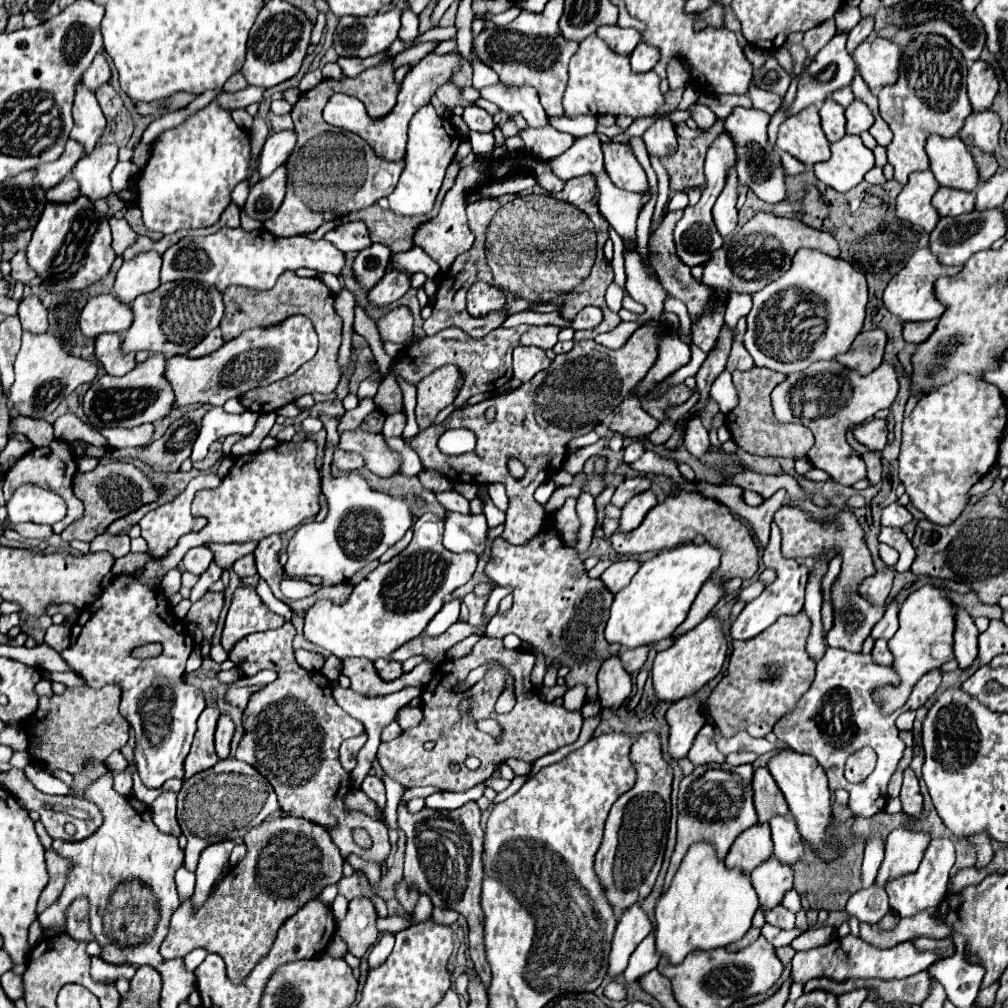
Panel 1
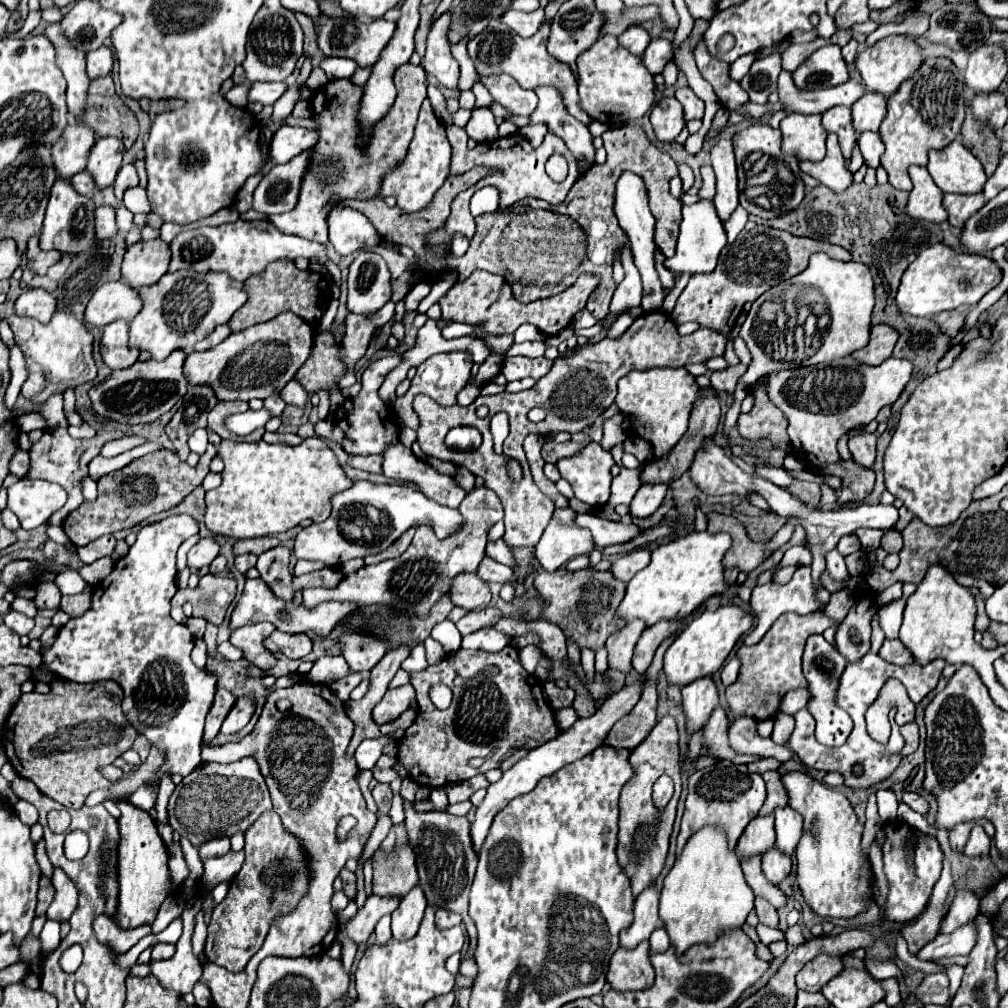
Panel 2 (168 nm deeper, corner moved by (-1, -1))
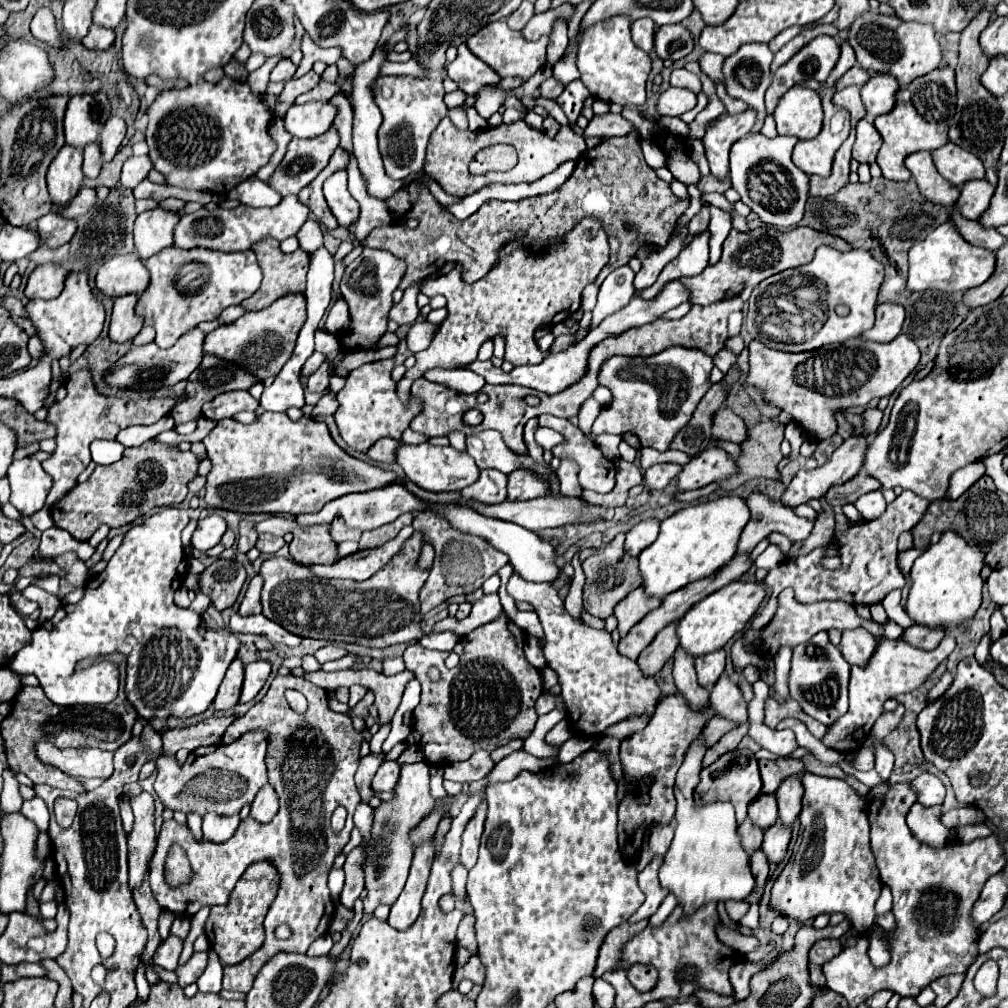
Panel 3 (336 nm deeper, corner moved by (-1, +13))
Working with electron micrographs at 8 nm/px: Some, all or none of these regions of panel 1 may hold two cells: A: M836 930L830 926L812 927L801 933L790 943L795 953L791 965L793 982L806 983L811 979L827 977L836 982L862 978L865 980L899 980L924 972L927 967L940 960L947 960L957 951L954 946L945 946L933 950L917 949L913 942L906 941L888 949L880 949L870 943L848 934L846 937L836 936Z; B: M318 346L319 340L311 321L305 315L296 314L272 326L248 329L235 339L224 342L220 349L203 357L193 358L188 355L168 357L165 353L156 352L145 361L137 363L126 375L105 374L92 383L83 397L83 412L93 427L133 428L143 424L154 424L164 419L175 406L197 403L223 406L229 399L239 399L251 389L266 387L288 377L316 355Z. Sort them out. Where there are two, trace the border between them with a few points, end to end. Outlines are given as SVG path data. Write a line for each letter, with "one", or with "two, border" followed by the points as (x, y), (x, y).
A: two, border (835, 934), (826, 944), (797, 952)
B: two, border (168, 357), (165, 365), (165, 376), (174, 393), (175, 405)

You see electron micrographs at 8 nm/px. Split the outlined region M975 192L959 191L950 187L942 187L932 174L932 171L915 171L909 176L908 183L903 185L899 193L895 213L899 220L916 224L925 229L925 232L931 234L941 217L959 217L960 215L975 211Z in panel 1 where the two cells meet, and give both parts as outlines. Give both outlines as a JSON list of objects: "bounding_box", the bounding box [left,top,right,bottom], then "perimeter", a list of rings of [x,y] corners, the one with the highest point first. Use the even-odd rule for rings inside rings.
[{"bounding_box":[895,169,941,234],"perimeter":[[[929,169],[911,173],[908,183],[903,185],[896,199],[895,213],[899,220],[919,225],[931,234],[941,219],[931,202],[939,187],[941,186]]]},{"bounding_box":[932,187,975,217],"perimeter":[[[939,187],[932,198],[932,205],[940,217],[959,217],[975,211],[975,192]]]}]

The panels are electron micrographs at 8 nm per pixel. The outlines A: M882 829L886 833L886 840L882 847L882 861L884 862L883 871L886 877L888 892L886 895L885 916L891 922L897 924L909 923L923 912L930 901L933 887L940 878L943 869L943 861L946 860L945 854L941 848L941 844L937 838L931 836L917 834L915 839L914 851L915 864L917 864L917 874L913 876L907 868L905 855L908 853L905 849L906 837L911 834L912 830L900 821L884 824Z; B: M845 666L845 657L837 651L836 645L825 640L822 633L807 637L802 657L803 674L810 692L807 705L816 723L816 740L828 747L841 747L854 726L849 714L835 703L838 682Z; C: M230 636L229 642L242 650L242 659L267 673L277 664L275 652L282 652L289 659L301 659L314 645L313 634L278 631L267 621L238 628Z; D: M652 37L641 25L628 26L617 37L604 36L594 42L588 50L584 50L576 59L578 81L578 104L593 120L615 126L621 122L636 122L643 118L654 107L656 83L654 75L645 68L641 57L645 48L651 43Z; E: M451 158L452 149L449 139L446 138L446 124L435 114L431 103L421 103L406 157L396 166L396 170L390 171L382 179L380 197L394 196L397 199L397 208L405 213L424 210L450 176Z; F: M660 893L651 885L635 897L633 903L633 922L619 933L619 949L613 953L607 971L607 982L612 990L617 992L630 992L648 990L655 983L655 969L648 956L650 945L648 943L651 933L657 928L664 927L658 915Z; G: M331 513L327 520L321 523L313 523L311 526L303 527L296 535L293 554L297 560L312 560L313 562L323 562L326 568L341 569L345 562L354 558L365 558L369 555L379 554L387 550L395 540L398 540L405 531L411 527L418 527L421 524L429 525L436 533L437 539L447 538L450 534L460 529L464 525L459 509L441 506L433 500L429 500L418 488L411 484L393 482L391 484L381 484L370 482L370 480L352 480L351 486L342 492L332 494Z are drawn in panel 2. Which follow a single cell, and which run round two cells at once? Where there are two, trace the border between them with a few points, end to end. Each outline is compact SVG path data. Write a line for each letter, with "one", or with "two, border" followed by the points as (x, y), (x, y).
A: one
B: one
C: two, border (276, 630), (264, 640), (264, 645), (274, 652)
D: two, border (616, 37), (620, 45), (640, 57)
E: one
F: two, border (647, 941), (642, 941), (632, 949), (620, 947)
G: one

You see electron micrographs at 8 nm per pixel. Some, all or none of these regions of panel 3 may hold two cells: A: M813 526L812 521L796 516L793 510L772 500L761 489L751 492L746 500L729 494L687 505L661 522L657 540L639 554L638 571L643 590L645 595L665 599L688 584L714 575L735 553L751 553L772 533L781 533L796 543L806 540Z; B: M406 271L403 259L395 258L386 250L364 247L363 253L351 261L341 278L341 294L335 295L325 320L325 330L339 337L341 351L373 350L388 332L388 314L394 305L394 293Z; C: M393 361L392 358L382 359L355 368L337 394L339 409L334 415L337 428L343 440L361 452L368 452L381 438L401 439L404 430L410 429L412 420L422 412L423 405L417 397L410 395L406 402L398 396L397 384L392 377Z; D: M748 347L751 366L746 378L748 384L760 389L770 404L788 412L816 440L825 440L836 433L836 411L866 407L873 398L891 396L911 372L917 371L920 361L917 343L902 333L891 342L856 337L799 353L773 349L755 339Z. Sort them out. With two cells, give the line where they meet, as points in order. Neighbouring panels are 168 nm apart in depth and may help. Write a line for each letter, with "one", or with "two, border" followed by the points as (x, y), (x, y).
A: two, border (746, 500), (750, 517), (737, 540), (736, 552)
B: two, border (342, 294), (347, 305), (350, 321), (340, 336)
C: one
D: one

